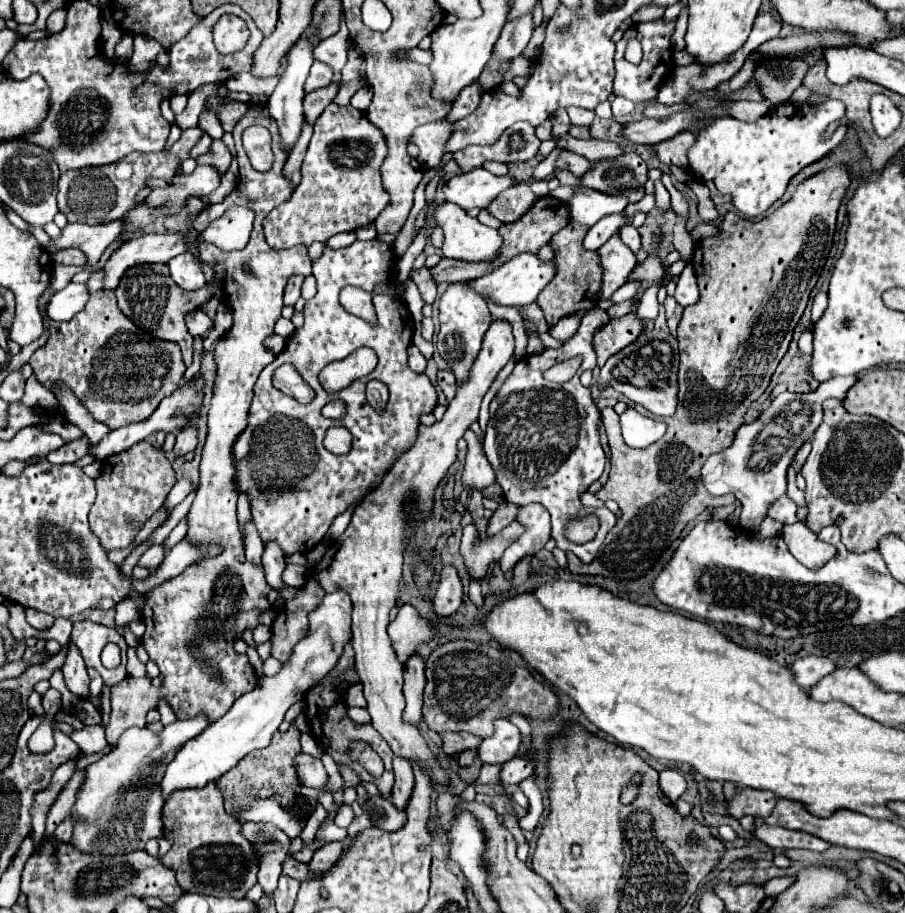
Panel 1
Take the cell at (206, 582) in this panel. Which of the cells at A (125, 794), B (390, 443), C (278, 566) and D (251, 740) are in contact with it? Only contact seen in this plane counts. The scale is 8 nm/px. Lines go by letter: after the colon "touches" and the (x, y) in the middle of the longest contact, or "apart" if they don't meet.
A: touches (195, 715)
B: touches (245, 425)
C: touches (267, 582)
D: touches (235, 701)

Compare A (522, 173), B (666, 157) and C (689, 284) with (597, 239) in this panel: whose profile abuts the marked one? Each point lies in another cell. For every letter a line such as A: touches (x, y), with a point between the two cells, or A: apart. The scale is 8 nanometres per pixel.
A: apart
B: apart
C: apart

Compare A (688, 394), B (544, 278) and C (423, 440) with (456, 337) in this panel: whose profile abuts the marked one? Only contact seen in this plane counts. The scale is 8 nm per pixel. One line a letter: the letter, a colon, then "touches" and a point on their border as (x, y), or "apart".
A: apart
B: touches (475, 292)
C: touches (477, 354)

